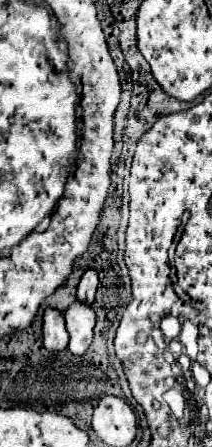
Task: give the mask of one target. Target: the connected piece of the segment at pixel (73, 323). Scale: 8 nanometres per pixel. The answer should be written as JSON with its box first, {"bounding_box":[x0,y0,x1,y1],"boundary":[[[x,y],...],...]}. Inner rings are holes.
{"bounding_box":[65,301,95,357],"boundary":[[[75,301],[65,313],[65,321],[67,321],[67,331],[71,335],[69,351],[79,357],[89,349],[89,345],[93,341],[95,313],[89,305],[83,305],[83,303]]]}

